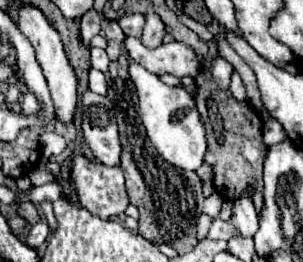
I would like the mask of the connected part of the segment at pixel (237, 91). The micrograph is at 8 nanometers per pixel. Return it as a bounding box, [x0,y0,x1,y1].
[230,72,246,100]

